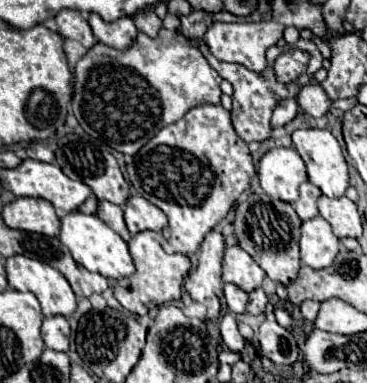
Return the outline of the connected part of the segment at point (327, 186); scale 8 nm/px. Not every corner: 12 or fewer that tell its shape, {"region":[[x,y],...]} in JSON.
{"region":[[296,129],[308,181],[342,197],[348,165],[328,129]]}

